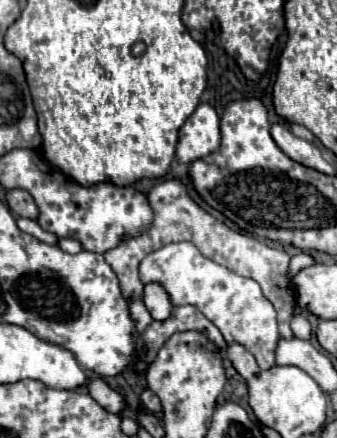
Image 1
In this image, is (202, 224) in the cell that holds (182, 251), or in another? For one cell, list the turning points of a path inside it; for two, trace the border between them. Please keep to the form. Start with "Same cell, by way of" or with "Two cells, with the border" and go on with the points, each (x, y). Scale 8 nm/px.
Two cells, with the border (144, 259), (148, 254), (159, 250), (161, 247), (166, 246), (166, 244), (188, 241), (192, 242), (206, 258), (222, 265)

